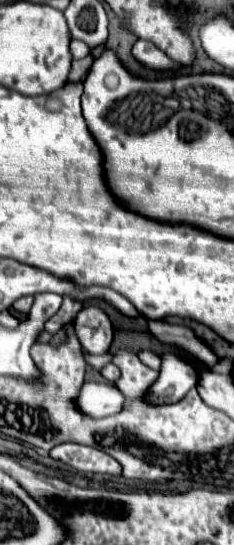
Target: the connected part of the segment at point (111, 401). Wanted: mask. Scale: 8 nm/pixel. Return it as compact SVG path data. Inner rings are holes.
M84 383L78 405L92 417L108 417L124 409L124 395L112 383Z

